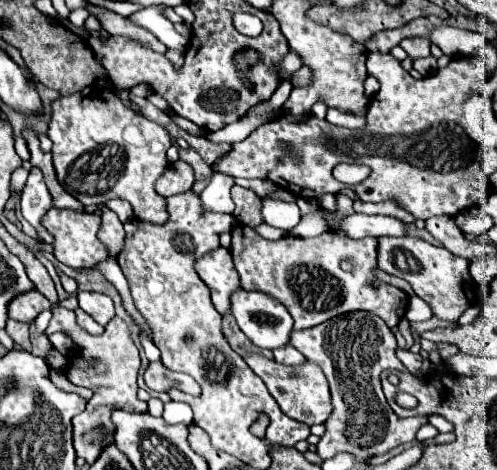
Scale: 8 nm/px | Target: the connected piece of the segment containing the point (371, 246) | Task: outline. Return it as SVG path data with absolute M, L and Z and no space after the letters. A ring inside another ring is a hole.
M244 224L234 226L230 242L230 254L234 260L234 268L240 276L240 286L244 290L266 292L278 302L282 302L294 318L294 330L306 330L326 322L328 318L354 310L374 312L390 328L398 326L400 318L404 318L408 296L392 284L376 280L376 248L378 238L350 240L336 232L326 232L316 238L298 238L288 234L276 242L270 242L262 238L254 228L248 228ZM344 258L354 260L352 272L344 272L340 268L340 262Z

